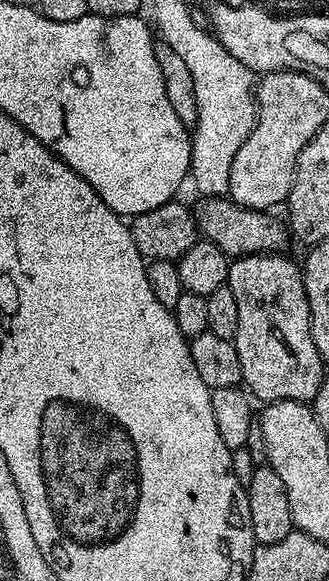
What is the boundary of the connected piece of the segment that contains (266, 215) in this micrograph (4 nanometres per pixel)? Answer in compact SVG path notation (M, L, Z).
M227 196L204 197L194 205L194 212L197 230L232 259L251 253L282 253L287 250L285 247L288 241L290 242L287 226L272 217L274 215L271 212L247 209Z

